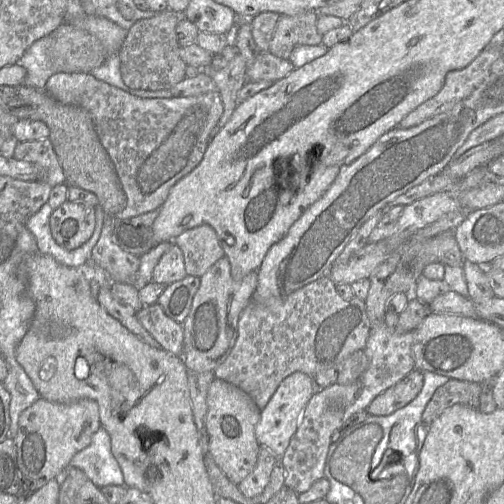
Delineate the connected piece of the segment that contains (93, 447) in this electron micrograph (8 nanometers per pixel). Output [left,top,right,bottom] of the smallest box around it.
[55,426,124,488]

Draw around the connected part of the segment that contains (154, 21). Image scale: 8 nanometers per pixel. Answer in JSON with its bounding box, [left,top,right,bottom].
[118,9,187,90]

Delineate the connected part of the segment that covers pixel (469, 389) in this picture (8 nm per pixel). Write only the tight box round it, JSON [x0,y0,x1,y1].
[422,378,481,425]

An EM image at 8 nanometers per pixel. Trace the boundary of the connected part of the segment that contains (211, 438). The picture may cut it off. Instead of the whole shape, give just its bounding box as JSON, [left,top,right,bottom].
[206,378,261,486]

